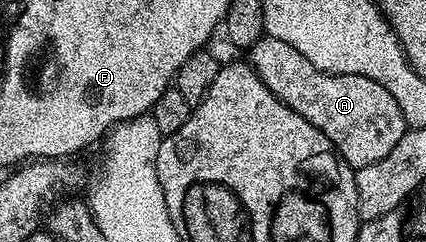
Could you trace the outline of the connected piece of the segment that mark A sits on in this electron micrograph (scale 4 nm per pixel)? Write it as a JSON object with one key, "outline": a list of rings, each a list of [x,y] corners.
{"outline":[[[267,36],[255,42],[247,51],[246,58],[270,92],[274,92],[282,104],[294,108],[298,116],[310,120],[314,128],[321,130],[353,170],[361,170],[366,164],[382,160],[390,148],[402,140],[406,129],[404,113],[398,100],[394,100],[382,84],[366,80],[366,76],[322,72],[314,68],[298,48],[290,48],[286,40]]]}

